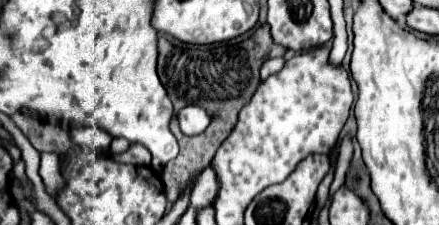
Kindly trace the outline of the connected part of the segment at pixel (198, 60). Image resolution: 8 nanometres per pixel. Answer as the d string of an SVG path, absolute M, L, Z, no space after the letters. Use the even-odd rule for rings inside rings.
M260 26L252 38L240 44L210 44L210 46L190 46L190 44L172 44L164 34L158 38L158 76L162 86L166 88L174 106L188 106L198 104L210 110L212 122L210 126L198 136L184 136L180 130L172 128L180 144L180 154L170 160L162 168L162 184L166 190L168 202L176 202L178 194L186 188L190 176L198 170L204 170L218 146L228 138L232 132L238 112L244 104L250 102L252 94L260 84L260 66L268 58L283 57L286 48L274 44L270 38L270 26Z

